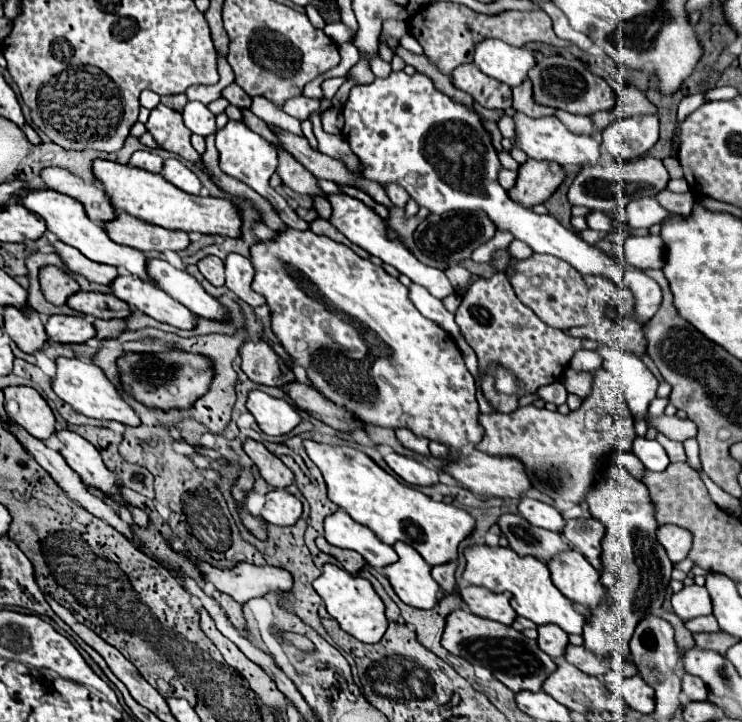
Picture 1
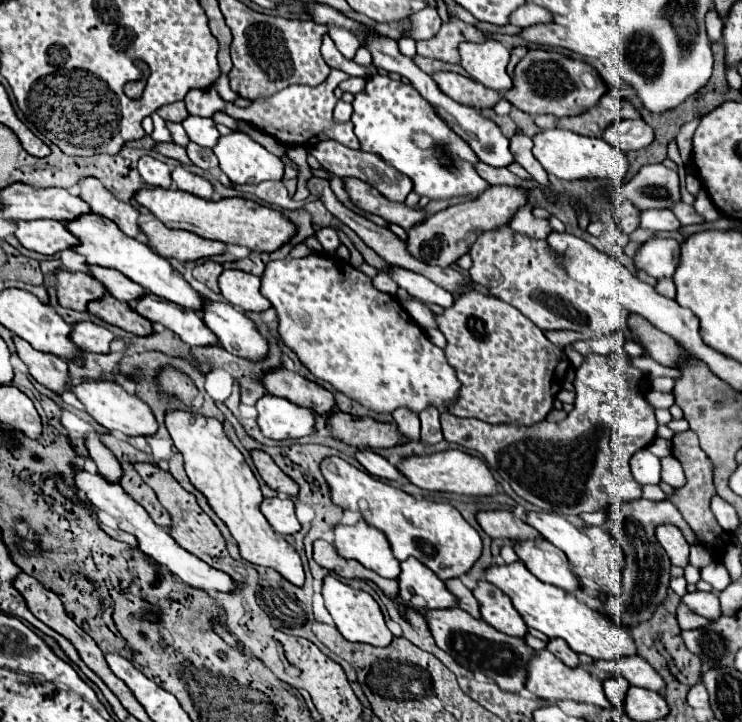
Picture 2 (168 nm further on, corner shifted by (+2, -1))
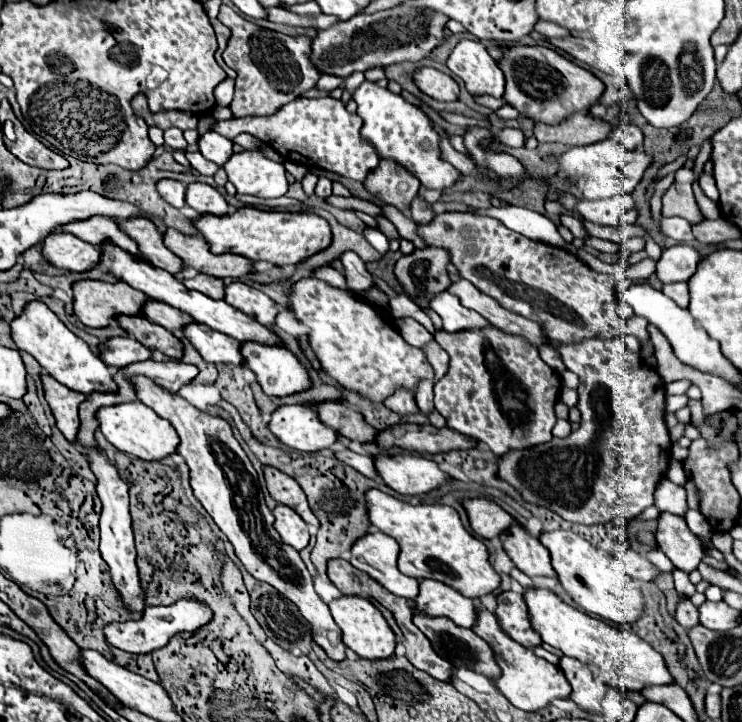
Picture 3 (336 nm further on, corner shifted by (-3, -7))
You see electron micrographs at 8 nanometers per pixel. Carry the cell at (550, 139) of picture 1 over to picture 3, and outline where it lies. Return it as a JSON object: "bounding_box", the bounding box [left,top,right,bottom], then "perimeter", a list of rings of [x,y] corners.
{"bounding_box":[556,138,652,200],"perimeter":[[[606,138],[596,144],[568,148],[568,152],[562,154],[556,162],[564,174],[586,178],[586,180],[578,180],[578,188],[586,200],[600,200],[600,198],[618,196],[624,192],[630,194],[636,188],[636,184],[642,180],[648,166],[652,164],[652,156],[646,154],[644,150],[630,152],[624,146],[620,146],[614,138]]]}

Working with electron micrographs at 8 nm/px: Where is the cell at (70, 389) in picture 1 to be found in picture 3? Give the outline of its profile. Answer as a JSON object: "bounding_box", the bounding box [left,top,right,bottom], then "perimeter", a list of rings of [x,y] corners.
{"bounding_box":[98,402,180,462],"perimeter":[[[138,402],[100,408],[98,422],[100,422],[100,430],[108,442],[112,442],[118,450],[132,454],[140,460],[148,460],[148,462],[162,460],[162,458],[174,454],[180,444],[180,438],[174,432],[174,428],[166,420],[158,418],[156,412],[152,412],[150,408],[146,408],[144,404],[138,404]]]}

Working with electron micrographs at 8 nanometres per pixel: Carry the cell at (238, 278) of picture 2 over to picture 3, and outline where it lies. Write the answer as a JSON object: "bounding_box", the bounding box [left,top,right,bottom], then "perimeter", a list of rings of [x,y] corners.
{"bounding_box":[224,282,280,326],"perimeter":[[[232,282],[226,286],[226,298],[224,298],[230,306],[246,312],[248,316],[254,316],[260,324],[266,326],[274,326],[274,318],[280,312],[278,304],[274,300],[270,300],[264,292],[260,292],[258,288],[244,284],[244,282]]]}

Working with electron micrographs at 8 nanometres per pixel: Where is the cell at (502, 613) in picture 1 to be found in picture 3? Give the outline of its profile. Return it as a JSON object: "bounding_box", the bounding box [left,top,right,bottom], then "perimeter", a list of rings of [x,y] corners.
{"bounding_box":[496,592,540,648],"perimeter":[[[502,592],[498,594],[498,608],[496,608],[496,618],[502,626],[502,630],[516,640],[518,644],[526,646],[526,648],[534,648],[540,646],[540,634],[532,628],[530,624],[530,614],[528,608],[524,604],[524,596],[518,592]]]}

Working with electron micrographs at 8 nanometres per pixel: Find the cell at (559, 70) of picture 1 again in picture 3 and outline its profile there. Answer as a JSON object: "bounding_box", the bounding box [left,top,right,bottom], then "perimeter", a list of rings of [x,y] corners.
{"bounding_box":[498,46,604,124],"perimeter":[[[510,46],[502,60],[498,60],[498,66],[506,78],[508,104],[524,112],[534,122],[542,120],[558,124],[574,112],[588,110],[604,92],[604,84],[592,72],[546,46]]]}

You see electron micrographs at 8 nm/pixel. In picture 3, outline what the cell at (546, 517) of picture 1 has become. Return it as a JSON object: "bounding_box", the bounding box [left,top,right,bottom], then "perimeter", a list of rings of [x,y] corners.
{"bounding_box":[540,530,644,626],"perimeter":[[[570,530],[542,532],[540,542],[550,550],[552,566],[554,572],[558,574],[558,582],[562,584],[564,592],[572,598],[576,608],[580,608],[586,614],[594,614],[596,618],[616,622],[620,626],[630,626],[642,616],[644,596],[640,588],[634,586],[626,570],[622,566],[618,568],[618,557],[612,559],[611,556],[611,559],[608,559],[608,554],[605,553],[604,556],[588,540],[584,540],[582,536]]]}

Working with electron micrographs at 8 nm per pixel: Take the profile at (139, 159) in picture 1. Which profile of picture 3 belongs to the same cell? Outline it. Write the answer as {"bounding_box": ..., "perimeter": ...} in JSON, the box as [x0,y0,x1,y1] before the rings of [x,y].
{"bounding_box":[158,180,186,208],"perimeter":[[[160,180],[158,182],[158,192],[174,208],[186,206],[186,198],[184,198],[186,186],[182,182],[176,182],[176,180]]]}

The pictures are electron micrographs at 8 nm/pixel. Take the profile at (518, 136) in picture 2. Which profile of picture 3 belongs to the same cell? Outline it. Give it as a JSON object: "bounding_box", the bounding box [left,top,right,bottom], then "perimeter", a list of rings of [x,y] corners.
{"bounding_box":[560,216,590,240],"perimeter":[[[560,216],[560,220],[562,220],[562,224],[574,234],[574,238],[580,238],[580,240],[586,240],[590,234],[586,232],[586,228],[584,228],[584,224],[580,222],[580,220],[576,220],[576,218],[572,218],[572,216]]]}

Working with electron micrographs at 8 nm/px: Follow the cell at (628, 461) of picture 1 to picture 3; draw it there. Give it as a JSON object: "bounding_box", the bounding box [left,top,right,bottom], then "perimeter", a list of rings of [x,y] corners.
{"bounding_box":[656,512,724,572],"perimeter":[[[668,512],[660,514],[658,518],[656,540],[658,540],[658,548],[672,560],[676,568],[684,572],[696,570],[706,554],[718,560],[724,560],[724,556],[716,552],[710,540],[708,544],[704,544],[704,540],[700,540],[698,536],[690,532],[684,518],[668,514]]]}

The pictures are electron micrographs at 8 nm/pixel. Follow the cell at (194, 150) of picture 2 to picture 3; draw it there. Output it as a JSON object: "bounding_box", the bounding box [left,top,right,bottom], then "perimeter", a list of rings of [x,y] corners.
{"bounding_box":[186,152,218,176],"perimeter":[[[186,152],[186,158],[188,158],[190,166],[192,166],[194,170],[198,170],[200,174],[204,174],[204,176],[214,176],[216,170],[218,170],[218,166],[210,164],[200,152]]]}

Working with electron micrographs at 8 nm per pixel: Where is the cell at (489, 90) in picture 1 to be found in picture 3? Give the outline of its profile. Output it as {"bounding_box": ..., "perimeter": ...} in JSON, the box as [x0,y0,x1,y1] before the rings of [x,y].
{"bounding_box":[410,68,458,102],"perimeter":[[[416,68],[410,74],[412,82],[430,98],[440,100],[440,102],[454,102],[458,100],[458,84],[444,72],[436,70],[436,68]]]}

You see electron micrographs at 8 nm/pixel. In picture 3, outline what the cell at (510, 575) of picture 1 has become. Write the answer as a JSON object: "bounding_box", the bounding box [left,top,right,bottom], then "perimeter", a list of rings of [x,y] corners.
{"bounding_box":[524,588,674,694],"perimeter":[[[546,588],[526,590],[524,600],[532,618],[532,626],[542,636],[542,642],[562,650],[564,656],[576,658],[582,664],[586,664],[594,672],[594,676],[598,676],[606,686],[630,694],[642,692],[646,686],[674,684],[674,678],[670,676],[662,660],[662,654],[650,648],[650,644],[640,640],[636,634],[584,614],[582,610],[562,602],[556,594],[552,594]]]}

